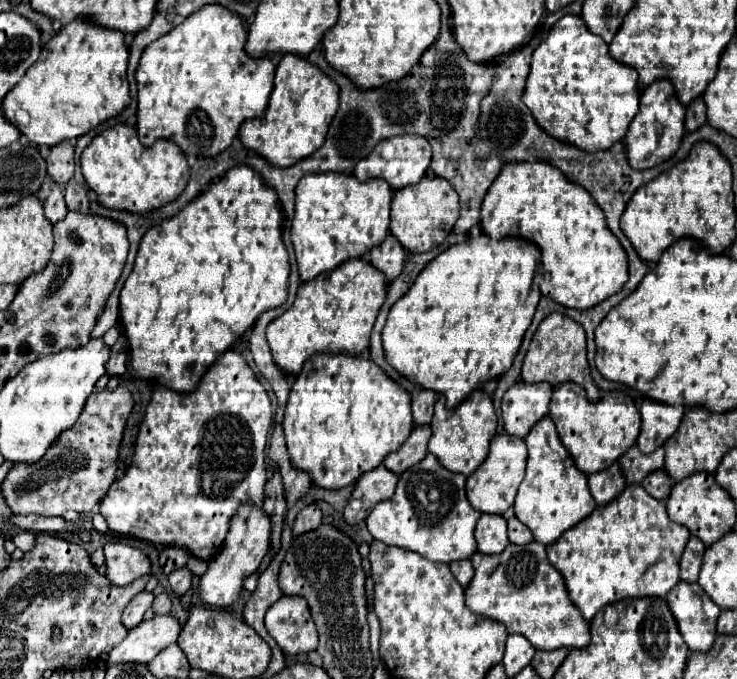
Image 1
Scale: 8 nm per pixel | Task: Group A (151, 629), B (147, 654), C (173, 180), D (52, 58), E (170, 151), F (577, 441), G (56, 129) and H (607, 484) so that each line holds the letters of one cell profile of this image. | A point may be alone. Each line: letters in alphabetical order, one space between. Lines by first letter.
A B
C E
D G
F
H

